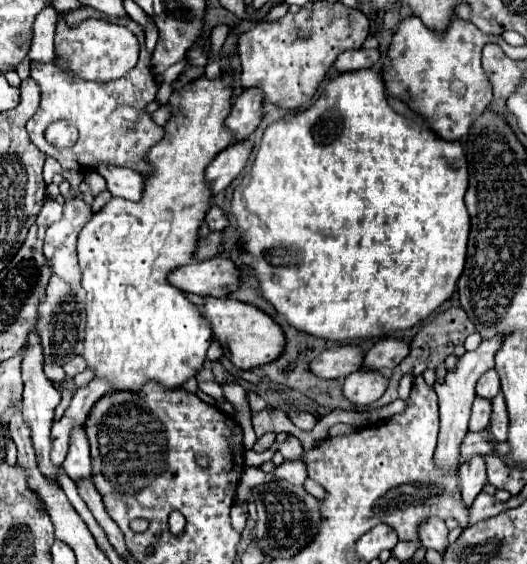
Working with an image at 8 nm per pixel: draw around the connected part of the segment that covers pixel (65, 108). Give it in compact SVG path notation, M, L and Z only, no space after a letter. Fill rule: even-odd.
M112 17L114 23L128 27L140 41L140 59L136 63L136 67L124 75L120 79L114 81L84 81L80 77L72 77L64 67L58 67L56 61L50 63L40 63L40 61L32 61L32 71L30 77L38 81L40 89L42 89L42 101L40 107L36 111L36 115L28 121L26 129L28 135L32 139L32 143L46 155L54 157L64 169L86 169L86 167L96 167L98 163L110 163L110 165L120 165L120 167L130 167L142 175L146 175L150 171L150 165L146 163L146 151L158 143L164 135L164 129L158 127L156 123L152 123L152 117L144 111L144 107L154 101L158 85L154 83L152 71L150 71L150 53L146 51L144 45L144 29L134 23L130 17ZM60 119L68 119L72 121L78 131L80 137L76 141L76 145L68 147L68 149L56 149L54 145L50 145L44 139L44 131L50 123L60 121Z

